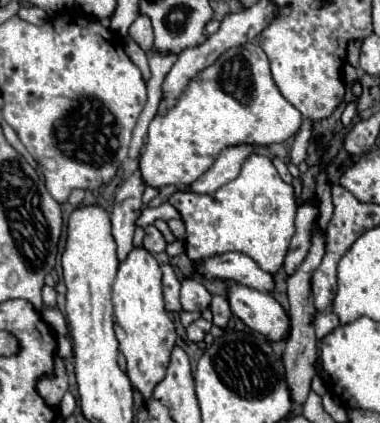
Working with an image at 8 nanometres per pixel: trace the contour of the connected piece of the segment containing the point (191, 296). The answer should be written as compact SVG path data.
M185 279L181 285L183 311L205 311L209 309L211 293L195 279Z

